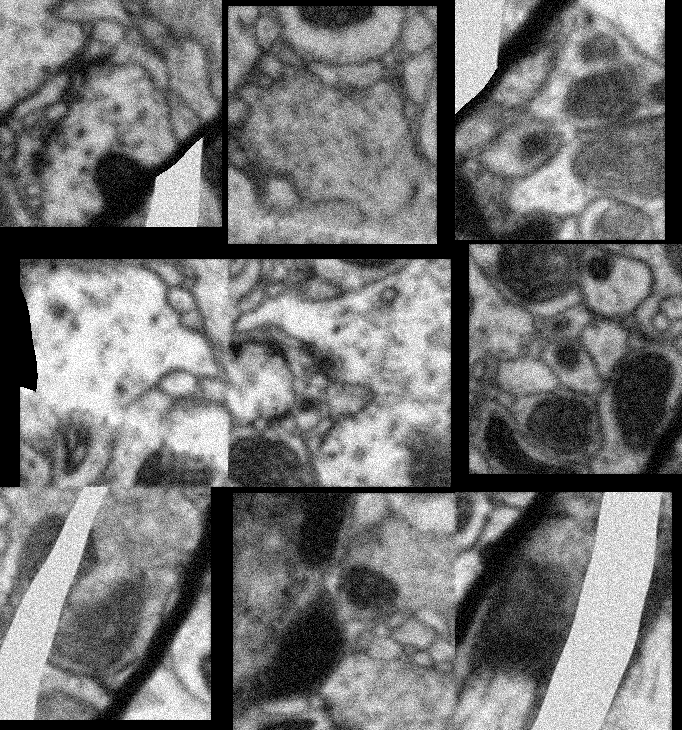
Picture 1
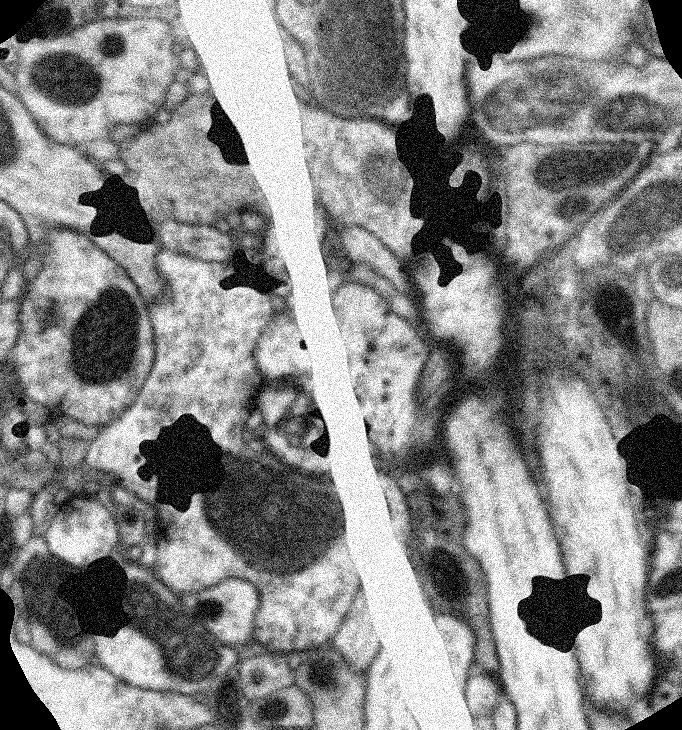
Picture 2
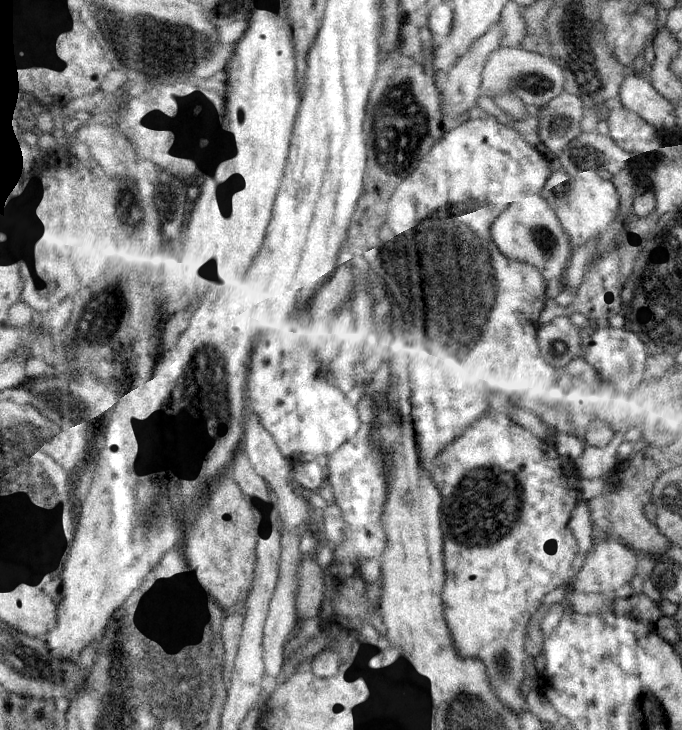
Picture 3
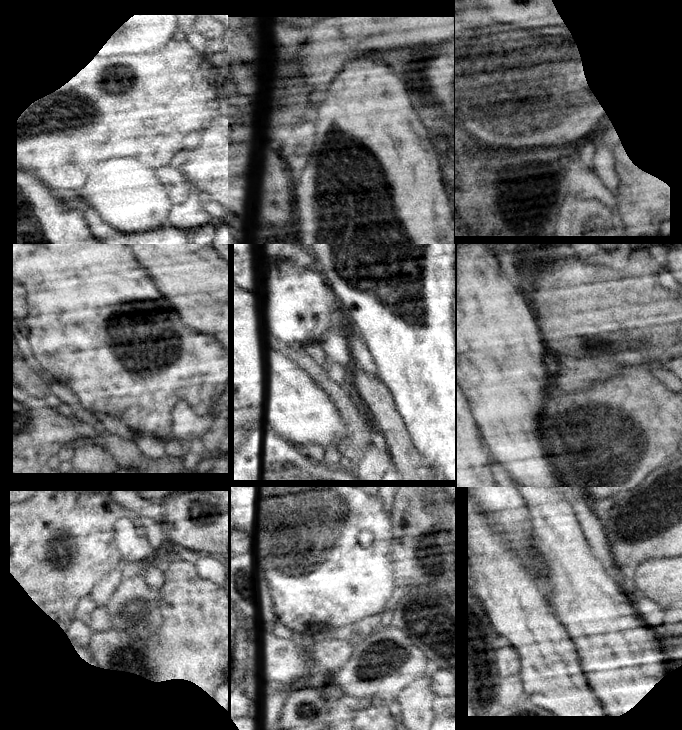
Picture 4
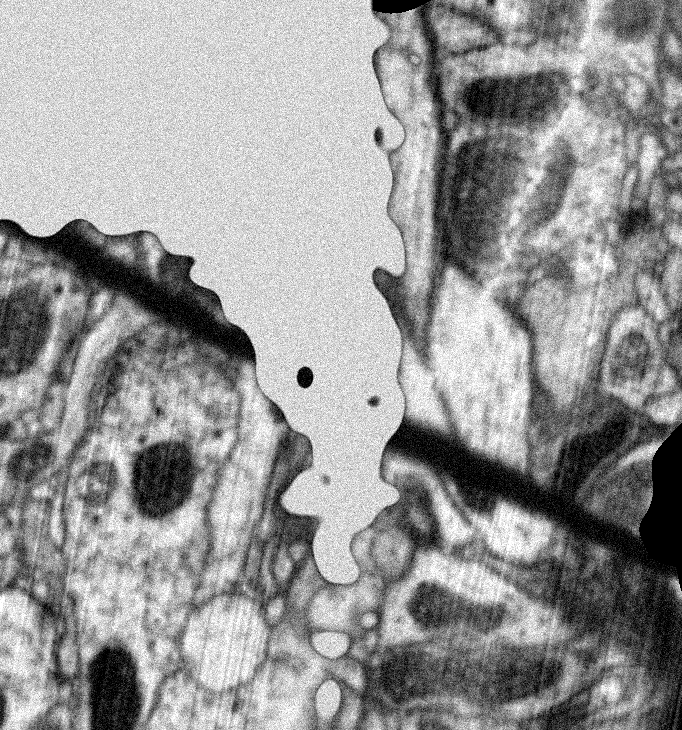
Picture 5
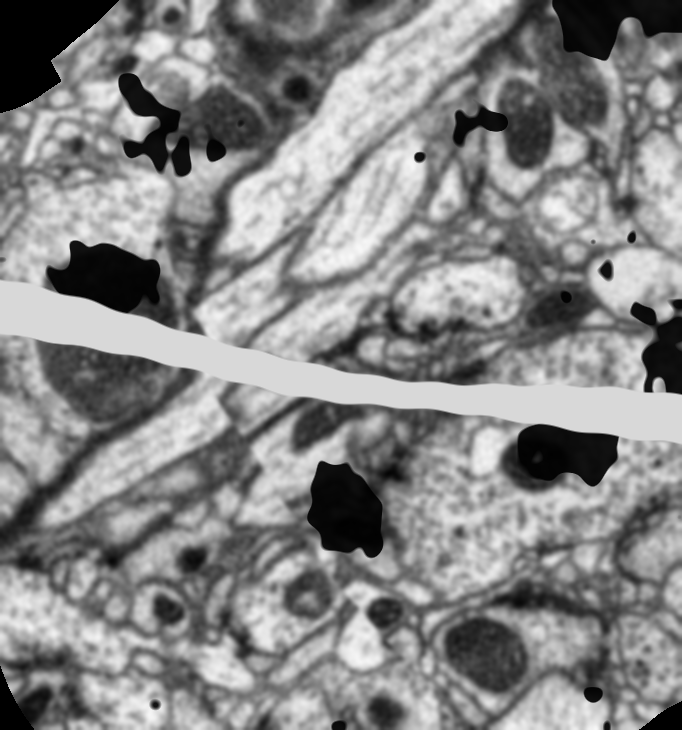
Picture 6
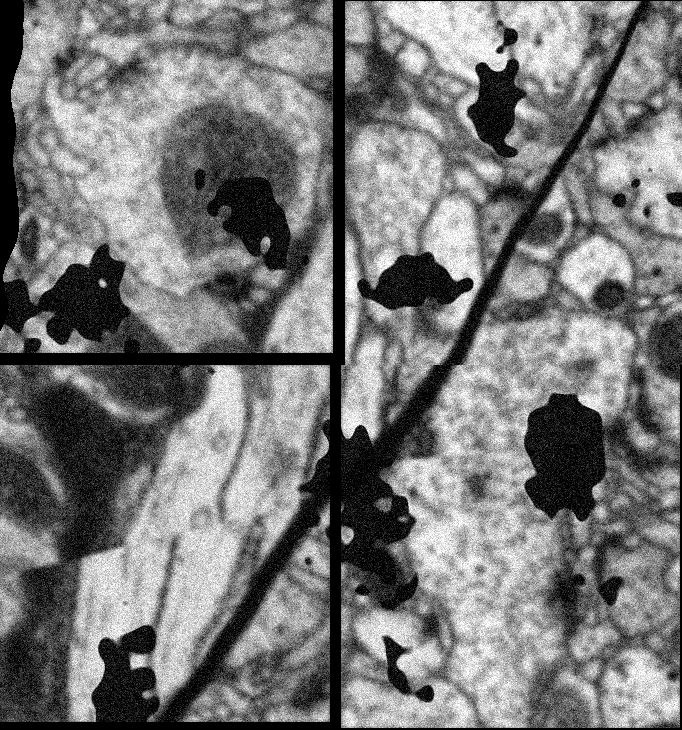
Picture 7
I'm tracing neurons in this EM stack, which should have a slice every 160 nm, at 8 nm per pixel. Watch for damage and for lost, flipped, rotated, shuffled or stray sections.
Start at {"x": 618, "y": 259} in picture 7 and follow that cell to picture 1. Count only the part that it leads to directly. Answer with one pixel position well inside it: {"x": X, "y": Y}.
{"x": 614, "y": 285}

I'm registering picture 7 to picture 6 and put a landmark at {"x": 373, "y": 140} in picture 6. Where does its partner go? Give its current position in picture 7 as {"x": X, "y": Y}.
{"x": 208, "y": 485}

